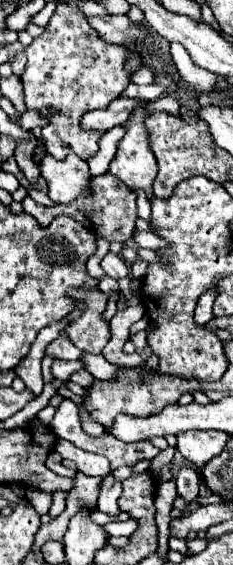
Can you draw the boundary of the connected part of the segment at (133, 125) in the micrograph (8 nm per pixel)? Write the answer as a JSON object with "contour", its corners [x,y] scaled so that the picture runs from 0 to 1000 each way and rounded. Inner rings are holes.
{"contour":[[[721,168],[687,172],[670,179],[618,179],[609,175],[609,186],[592,186],[592,193],[575,196],[575,207],[558,207],[558,214],[532,218],[541,235],[506,250],[498,278],[489,278],[489,285],[472,288],[472,299],[464,299],[464,306],[489,306],[549,331],[567,331],[567,335],[618,335],[635,349],[661,349],[652,324],[661,324],[661,313],[670,313],[670,303],[678,303],[678,288],[670,288],[670,278],[661,278],[652,264],[644,264],[644,242],[635,242],[635,228],[627,228],[627,207],[644,207],[644,200],[678,200],[678,196],[730,200],[747,207],[773,207],[773,182],[747,172],[721,172]]]}

